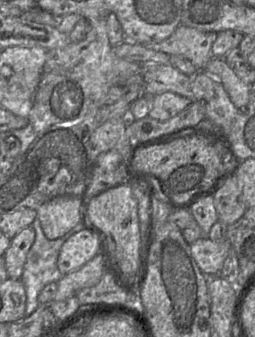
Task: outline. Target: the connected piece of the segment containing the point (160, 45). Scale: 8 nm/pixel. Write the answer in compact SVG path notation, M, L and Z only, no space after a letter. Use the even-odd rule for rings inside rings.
M179 25L168 38L141 45L169 55L183 55L198 70L204 70L212 57L211 48L216 36L217 32L204 32Z

